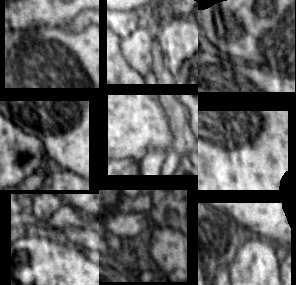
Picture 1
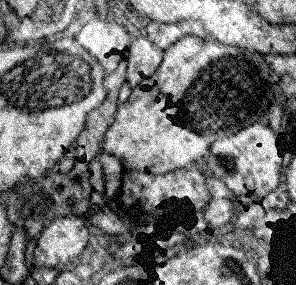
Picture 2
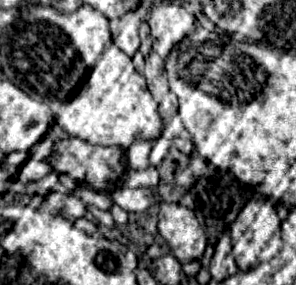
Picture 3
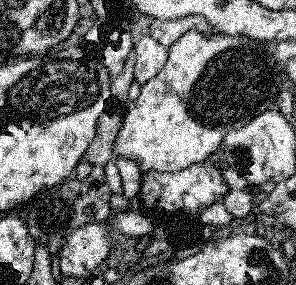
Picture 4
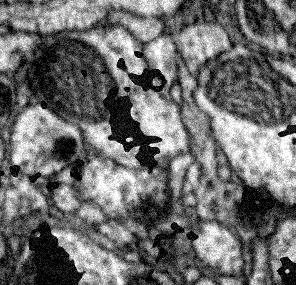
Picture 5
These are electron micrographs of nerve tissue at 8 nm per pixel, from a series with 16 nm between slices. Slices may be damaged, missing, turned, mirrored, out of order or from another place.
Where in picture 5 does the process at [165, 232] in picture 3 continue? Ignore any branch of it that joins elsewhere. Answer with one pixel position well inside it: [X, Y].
[221, 250]

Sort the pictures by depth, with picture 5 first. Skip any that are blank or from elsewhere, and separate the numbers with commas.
5, 2, 4, 1, 3

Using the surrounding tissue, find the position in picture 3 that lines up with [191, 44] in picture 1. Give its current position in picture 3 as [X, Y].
[180, 27]

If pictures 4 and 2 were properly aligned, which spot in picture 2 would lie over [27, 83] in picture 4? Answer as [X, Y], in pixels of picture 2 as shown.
[20, 71]

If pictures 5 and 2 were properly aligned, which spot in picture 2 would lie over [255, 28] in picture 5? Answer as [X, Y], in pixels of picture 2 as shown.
[54, 19]

